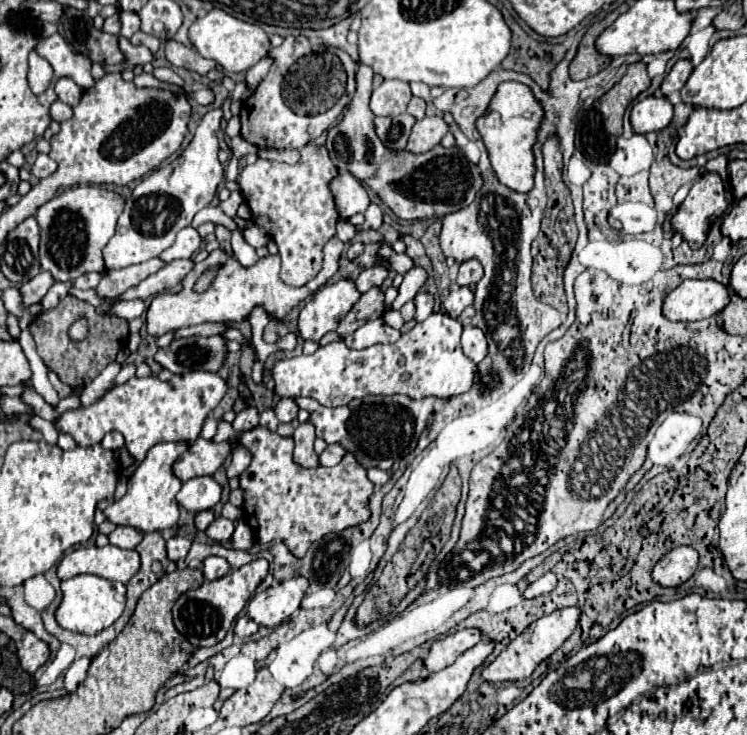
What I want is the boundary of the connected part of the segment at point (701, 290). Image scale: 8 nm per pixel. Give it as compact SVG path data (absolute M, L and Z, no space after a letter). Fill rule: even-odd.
M685 279L663 301L663 315L669 321L699 321L713 317L729 303L727 287L713 279Z

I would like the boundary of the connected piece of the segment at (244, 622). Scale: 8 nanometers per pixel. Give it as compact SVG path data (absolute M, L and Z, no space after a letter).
M243 615L243 617L239 617L237 619L237 623L235 623L235 635L239 635L241 639L245 639L245 637L249 637L249 635L253 635L259 627L257 627L257 623L251 619L251 617L247 617L247 615Z

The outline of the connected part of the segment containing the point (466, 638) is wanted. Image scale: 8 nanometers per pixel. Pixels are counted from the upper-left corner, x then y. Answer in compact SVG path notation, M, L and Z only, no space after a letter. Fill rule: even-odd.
M461 629L457 633L451 633L451 635L437 639L431 645L429 655L425 657L425 667L431 673L449 667L461 653L465 653L467 649L477 645L481 641L481 637L483 637L481 629Z

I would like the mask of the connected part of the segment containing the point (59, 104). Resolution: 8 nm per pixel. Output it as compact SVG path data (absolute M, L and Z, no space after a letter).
M55 101L53 105L51 105L51 119L53 121L65 121L65 119L69 119L73 115L73 109L67 105L67 103L63 103L63 101Z

